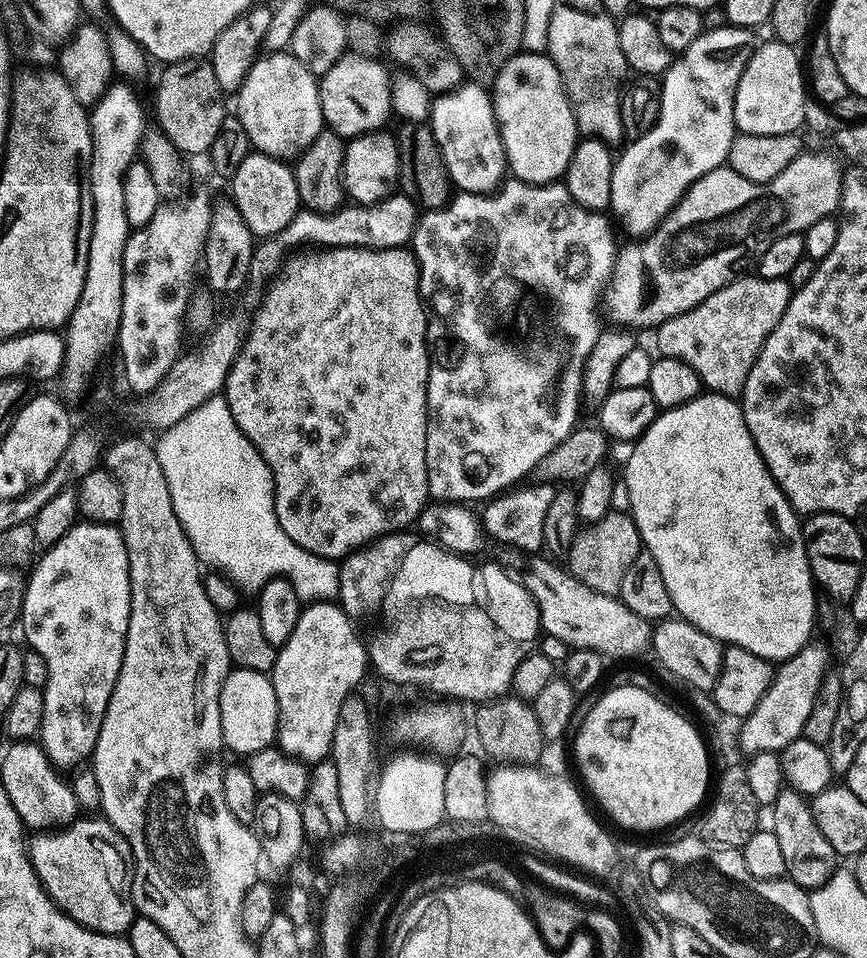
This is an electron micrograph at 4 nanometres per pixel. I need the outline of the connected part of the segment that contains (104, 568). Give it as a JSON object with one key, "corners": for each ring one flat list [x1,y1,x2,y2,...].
{"corners":[[77,522,43,555,32,577,27,577,24,603,18,608,18,621,24,627,27,647,42,654,48,671,43,687,44,712,40,716,38,743,57,769,75,769,83,765,96,748,102,718,106,714,114,682,118,682,118,670,122,670,126,630,130,622,128,551,116,524]]}

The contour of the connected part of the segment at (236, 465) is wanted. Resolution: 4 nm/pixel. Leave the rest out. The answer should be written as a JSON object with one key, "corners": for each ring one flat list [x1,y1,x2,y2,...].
{"corners":[[222,394,202,402,180,421,163,429,159,436,160,441,155,441,154,447,162,474,166,474,170,502,201,565,221,568,242,591,251,594,259,593,266,582,283,578,294,586,302,602,332,602,339,597,339,563,310,554,310,550,302,550,302,546,282,530,276,513,276,483,270,474,270,466,266,466,250,438,238,430,238,422,234,422,234,414,230,414,230,406]]}

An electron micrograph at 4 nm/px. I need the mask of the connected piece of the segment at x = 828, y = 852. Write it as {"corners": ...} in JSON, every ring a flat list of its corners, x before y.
{"corners":[[785,786,771,804,772,824,770,830,774,838,778,838,782,855,786,862,787,879,793,880,799,888,811,890,820,888,835,874,838,867,838,857,834,846,826,842,826,834,818,830,816,819,812,813,812,805,801,792]]}

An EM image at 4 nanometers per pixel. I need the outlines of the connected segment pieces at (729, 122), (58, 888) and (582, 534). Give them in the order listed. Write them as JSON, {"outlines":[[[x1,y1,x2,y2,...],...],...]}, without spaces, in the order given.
{"outlines":[[[731,26,701,32,685,52,673,59,662,77,660,118,656,125,645,136,631,141,621,156,619,153,615,157,610,182,610,212,614,220,616,215,615,223,620,223,635,238,643,238,652,232,695,180,727,161,732,139,738,134,734,122,734,94,738,90,738,78,742,78,742,70,754,51,752,36,749,29]],[[77,818,67,828,48,830,37,836,40,837,33,844,31,841,30,855,34,870,40,876,41,882,44,883,48,897,63,912,74,917,83,928,93,928,96,932,105,932,111,936,127,933,128,927,138,915,130,899,132,851,126,838,122,838,122,834,118,834,114,825,109,824,103,818,97,818,97,820]],[[609,510,600,520,585,523,577,531,566,553,566,559,568,559,566,567,574,578,586,582,586,586,590,586,607,596,616,596,622,586,622,577,626,574,627,567,630,566,630,562,634,562,634,558,638,558,641,550,640,532,637,530,636,523,633,522,631,515,628,512]]]}

